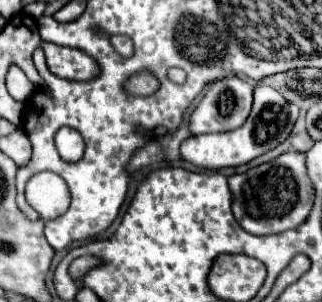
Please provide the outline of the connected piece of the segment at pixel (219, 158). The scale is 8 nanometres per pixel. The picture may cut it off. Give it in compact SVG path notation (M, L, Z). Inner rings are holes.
M261 84L255 88L253 110L241 128L235 128L231 132L221 132L221 134L191 136L191 138L183 140L183 144L181 144L181 156L183 156L183 160L195 164L197 168L207 168L207 170L241 166L241 164L251 162L253 158L273 150L275 146L279 146L291 134L297 114L299 114L297 106L293 106L291 102L281 98L281 94L277 94L277 90L273 90L271 86Z

